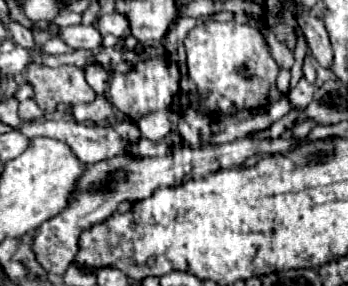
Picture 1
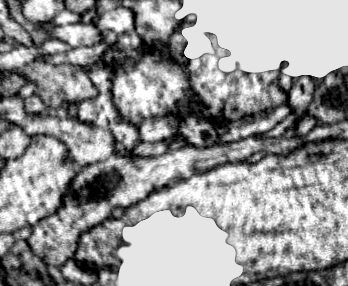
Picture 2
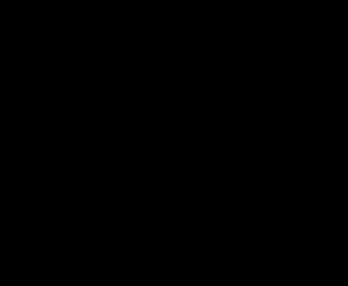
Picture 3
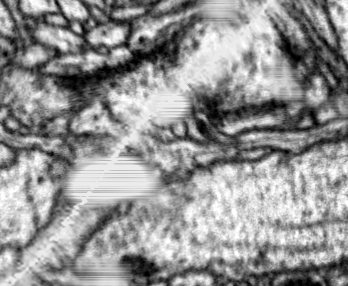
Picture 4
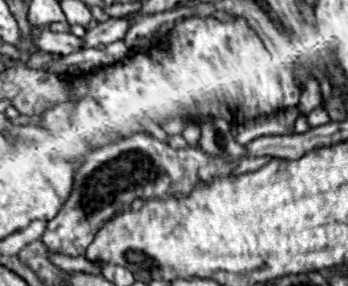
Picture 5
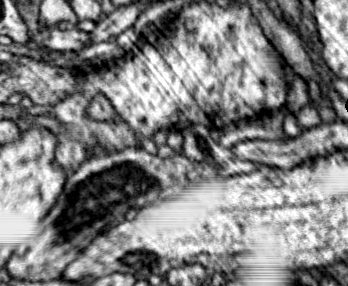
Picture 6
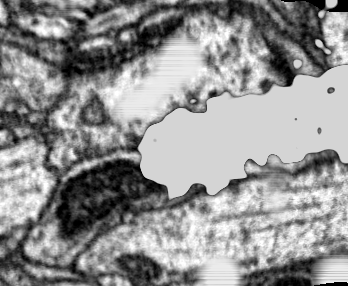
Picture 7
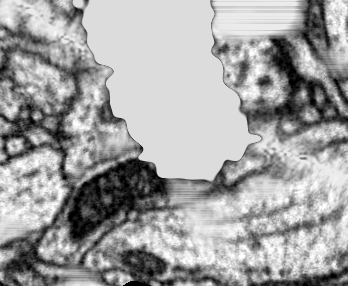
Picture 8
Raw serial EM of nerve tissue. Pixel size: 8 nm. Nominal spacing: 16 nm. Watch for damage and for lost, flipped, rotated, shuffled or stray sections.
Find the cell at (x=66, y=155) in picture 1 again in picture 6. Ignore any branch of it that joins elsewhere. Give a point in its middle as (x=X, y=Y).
(x=17, y=190)

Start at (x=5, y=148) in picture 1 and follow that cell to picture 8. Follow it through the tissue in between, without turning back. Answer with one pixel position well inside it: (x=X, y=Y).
(x=16, y=145)

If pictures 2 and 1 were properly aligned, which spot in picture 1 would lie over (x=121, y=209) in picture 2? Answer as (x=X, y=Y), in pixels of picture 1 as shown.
(x=128, y=205)

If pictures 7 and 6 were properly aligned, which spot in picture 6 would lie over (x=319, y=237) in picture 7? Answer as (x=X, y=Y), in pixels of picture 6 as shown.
(x=321, y=242)

